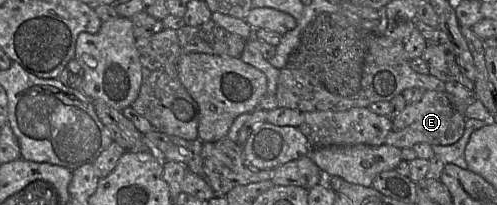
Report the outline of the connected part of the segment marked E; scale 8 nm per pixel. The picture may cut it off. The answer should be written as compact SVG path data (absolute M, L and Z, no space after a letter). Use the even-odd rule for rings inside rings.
M428 90L419 102L407 104L391 122L385 144L413 149L418 143L448 146L458 142L464 133L466 118L456 110L446 92Z

